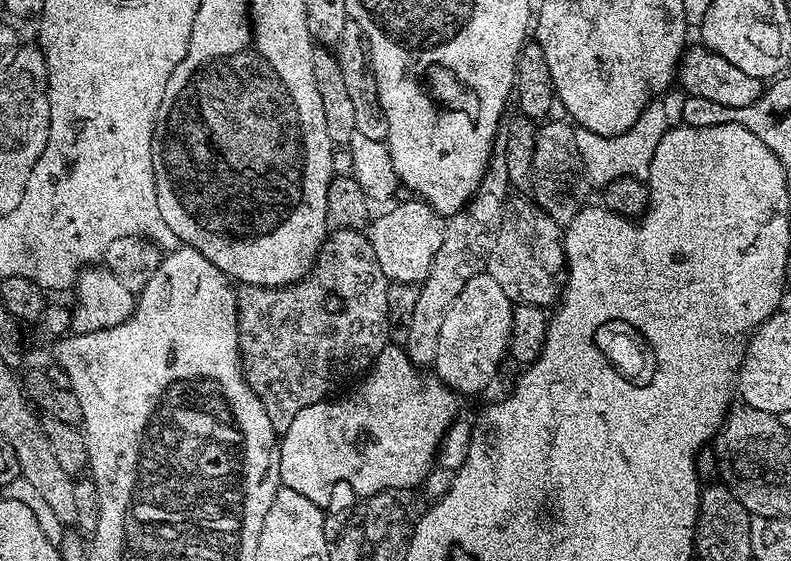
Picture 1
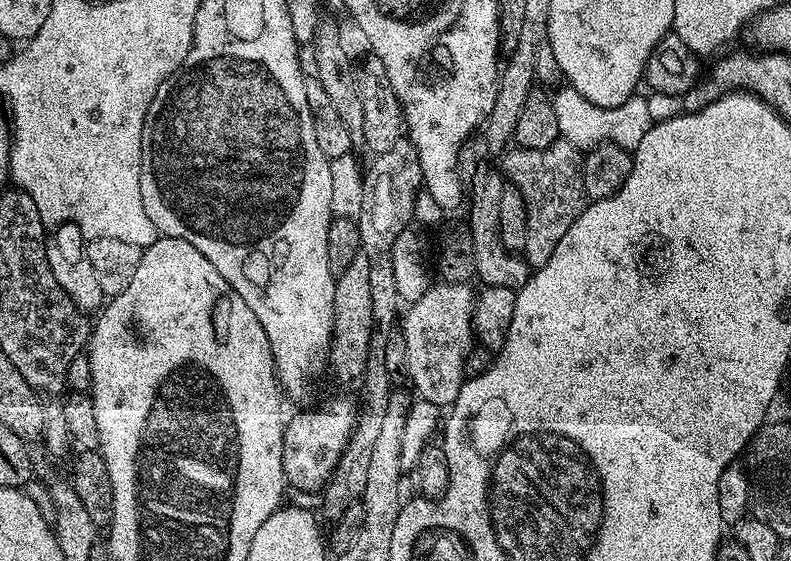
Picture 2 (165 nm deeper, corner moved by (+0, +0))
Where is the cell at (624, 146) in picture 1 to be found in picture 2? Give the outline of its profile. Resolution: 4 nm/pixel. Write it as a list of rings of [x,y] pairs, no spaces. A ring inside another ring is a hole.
[[[565,90],[557,96],[553,95],[551,102],[558,121],[559,135],[577,150],[591,150],[599,144],[614,144],[617,148],[634,150],[654,123],[647,102],[639,98],[630,99],[616,108],[603,108],[594,106],[594,102],[582,98],[576,92]]]

